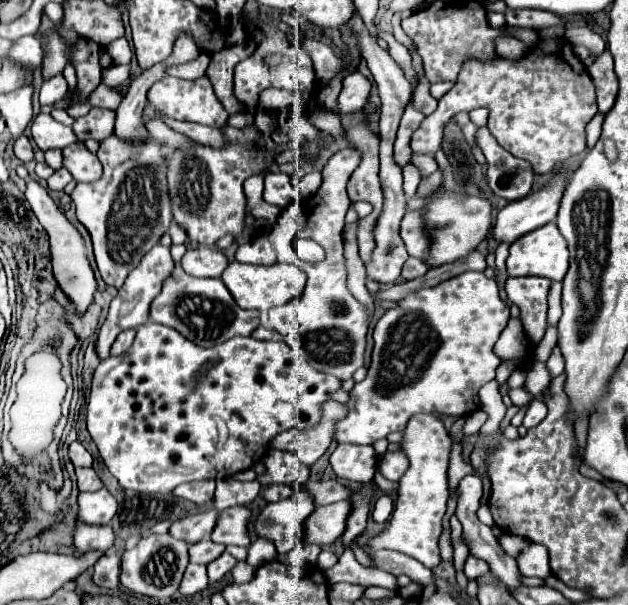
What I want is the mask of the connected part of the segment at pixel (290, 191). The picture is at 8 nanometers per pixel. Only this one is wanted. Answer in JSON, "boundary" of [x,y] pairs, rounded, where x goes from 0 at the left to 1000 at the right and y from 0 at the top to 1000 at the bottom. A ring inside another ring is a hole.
{"boundary":[[[427,284],[424,294],[420,294],[420,331],[427,337],[436,337],[436,340],[459,340],[462,334],[468,334],[475,324],[475,314],[471,307],[465,304],[465,294],[452,284]]]}

